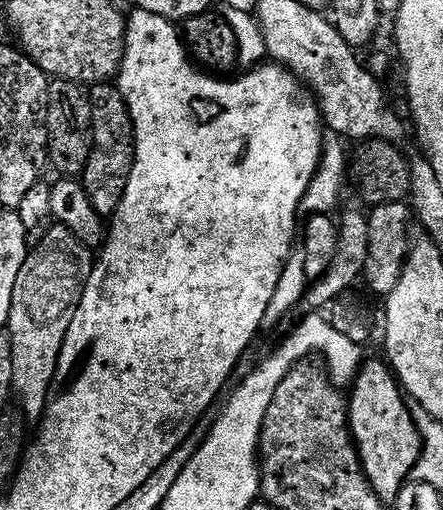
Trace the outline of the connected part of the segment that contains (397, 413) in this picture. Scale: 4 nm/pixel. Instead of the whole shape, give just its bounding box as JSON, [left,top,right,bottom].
[347,359,422,483]

